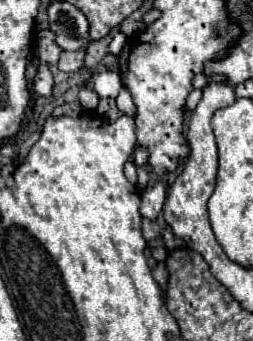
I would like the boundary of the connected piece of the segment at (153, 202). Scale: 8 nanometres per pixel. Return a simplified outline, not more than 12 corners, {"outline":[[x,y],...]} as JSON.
{"outline":[[156,183],[142,193],[140,213],[156,219],[164,205],[166,183]]}

